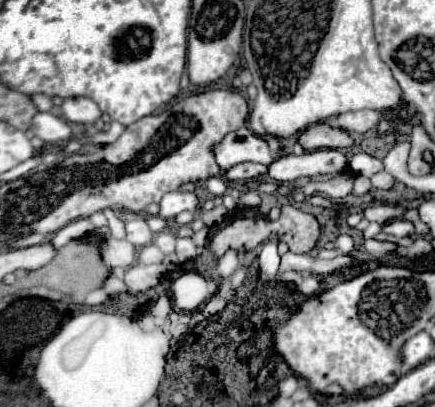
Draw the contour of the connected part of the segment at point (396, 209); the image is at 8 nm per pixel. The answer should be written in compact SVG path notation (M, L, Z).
M376 204L376 206L368 206L364 210L364 216L370 220L370 222L378 222L378 224L386 224L390 220L404 220L404 214L406 214L406 208L402 204Z

